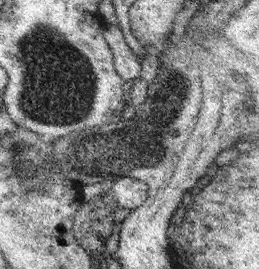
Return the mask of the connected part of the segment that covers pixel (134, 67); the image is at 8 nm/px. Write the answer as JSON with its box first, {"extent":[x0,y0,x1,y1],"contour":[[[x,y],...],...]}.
{"extent":[102,23,141,81],"contour":[[[106,23],[102,33],[111,49],[117,74],[125,81],[139,78],[141,70],[139,59],[125,42],[120,27]]]}

